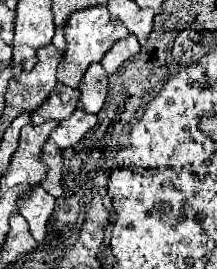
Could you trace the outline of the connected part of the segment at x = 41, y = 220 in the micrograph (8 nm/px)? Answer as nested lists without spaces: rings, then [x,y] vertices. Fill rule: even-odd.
[[[33,186],[27,198],[17,200],[17,206],[19,206],[21,216],[29,222],[33,238],[37,242],[41,242],[47,234],[47,222],[53,214],[55,198],[51,194],[47,194],[41,186]]]

